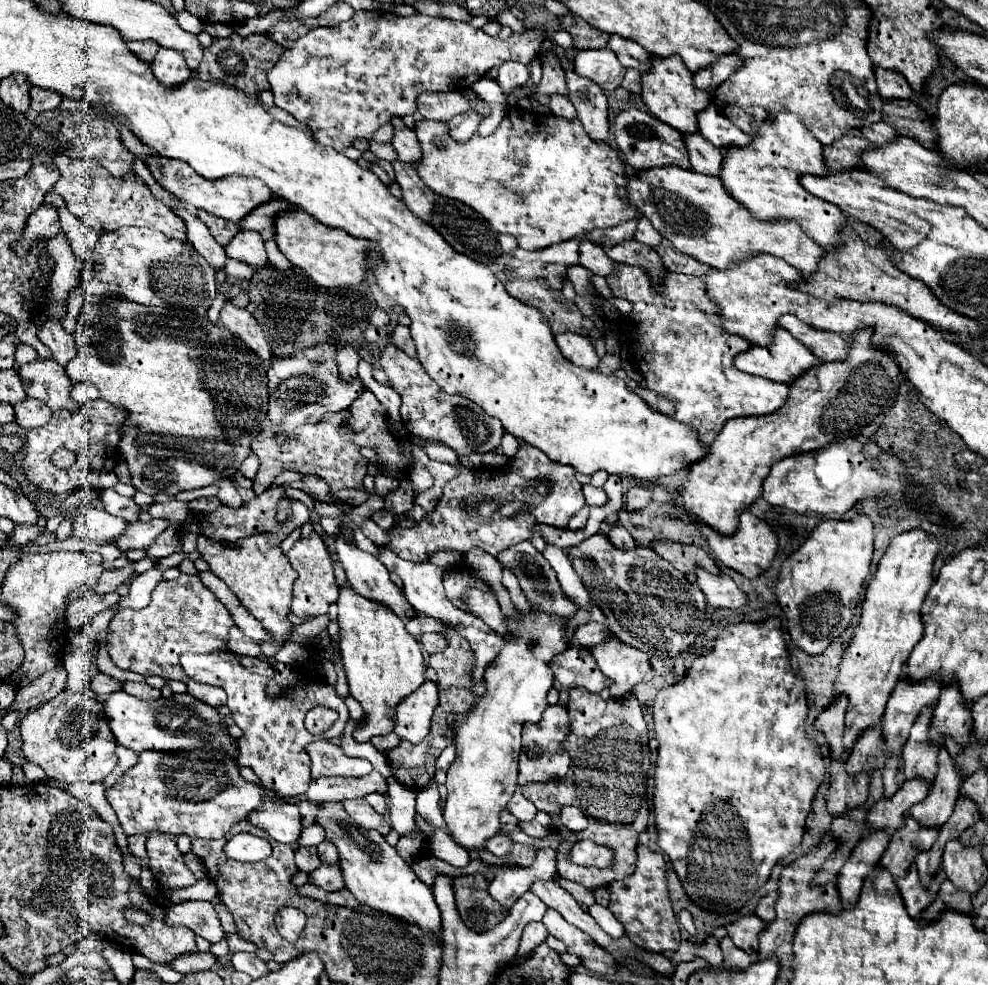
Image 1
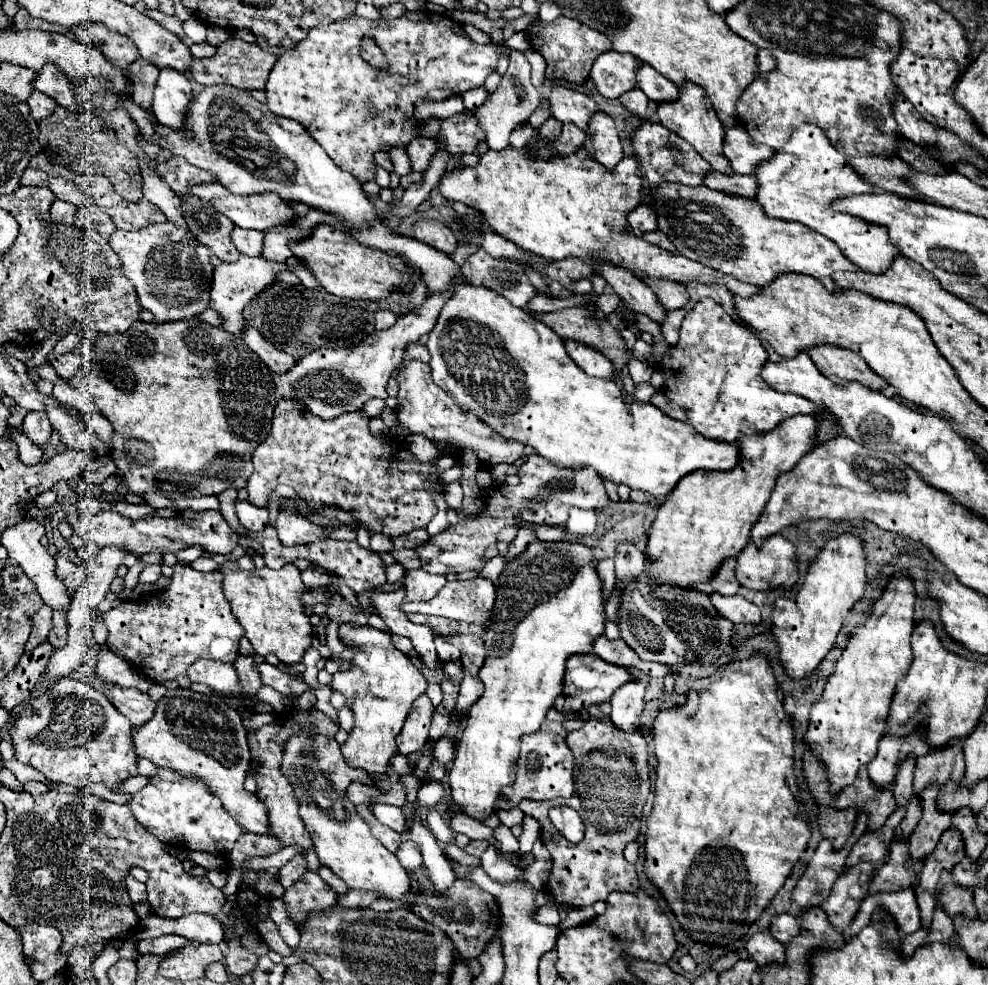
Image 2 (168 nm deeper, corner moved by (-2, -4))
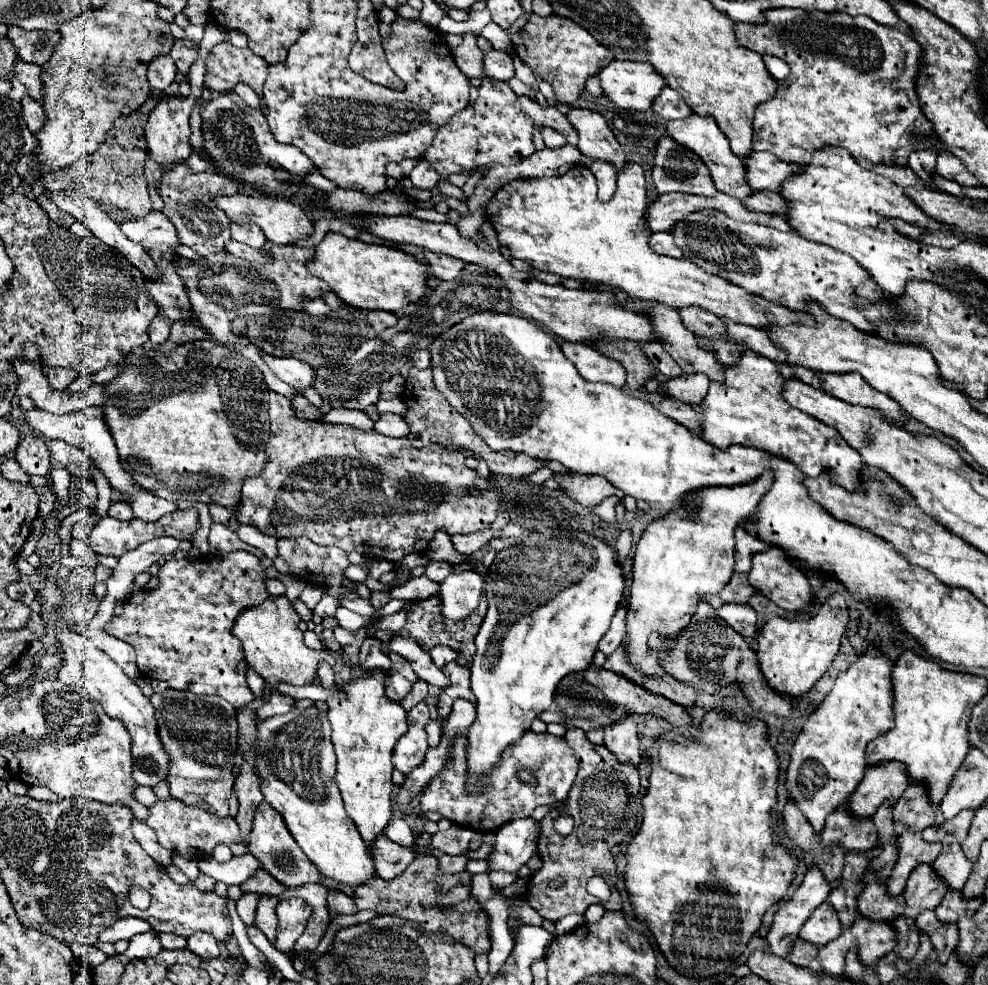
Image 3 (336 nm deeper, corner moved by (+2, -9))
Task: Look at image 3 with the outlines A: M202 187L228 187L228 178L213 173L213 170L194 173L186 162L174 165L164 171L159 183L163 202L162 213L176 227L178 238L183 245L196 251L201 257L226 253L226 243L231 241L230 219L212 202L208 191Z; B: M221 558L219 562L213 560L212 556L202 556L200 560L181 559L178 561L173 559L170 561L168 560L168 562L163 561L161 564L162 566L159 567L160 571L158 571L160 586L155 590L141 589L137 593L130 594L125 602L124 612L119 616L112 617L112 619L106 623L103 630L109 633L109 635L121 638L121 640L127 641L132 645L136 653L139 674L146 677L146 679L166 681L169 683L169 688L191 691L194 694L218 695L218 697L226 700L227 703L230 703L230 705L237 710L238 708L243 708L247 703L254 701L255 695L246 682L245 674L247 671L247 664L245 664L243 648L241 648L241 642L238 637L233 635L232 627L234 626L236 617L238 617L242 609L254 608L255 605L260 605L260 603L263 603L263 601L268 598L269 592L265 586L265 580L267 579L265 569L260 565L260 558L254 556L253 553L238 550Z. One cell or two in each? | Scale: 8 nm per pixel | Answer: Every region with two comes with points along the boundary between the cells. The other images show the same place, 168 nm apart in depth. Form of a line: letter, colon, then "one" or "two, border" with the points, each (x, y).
A: one
B: one

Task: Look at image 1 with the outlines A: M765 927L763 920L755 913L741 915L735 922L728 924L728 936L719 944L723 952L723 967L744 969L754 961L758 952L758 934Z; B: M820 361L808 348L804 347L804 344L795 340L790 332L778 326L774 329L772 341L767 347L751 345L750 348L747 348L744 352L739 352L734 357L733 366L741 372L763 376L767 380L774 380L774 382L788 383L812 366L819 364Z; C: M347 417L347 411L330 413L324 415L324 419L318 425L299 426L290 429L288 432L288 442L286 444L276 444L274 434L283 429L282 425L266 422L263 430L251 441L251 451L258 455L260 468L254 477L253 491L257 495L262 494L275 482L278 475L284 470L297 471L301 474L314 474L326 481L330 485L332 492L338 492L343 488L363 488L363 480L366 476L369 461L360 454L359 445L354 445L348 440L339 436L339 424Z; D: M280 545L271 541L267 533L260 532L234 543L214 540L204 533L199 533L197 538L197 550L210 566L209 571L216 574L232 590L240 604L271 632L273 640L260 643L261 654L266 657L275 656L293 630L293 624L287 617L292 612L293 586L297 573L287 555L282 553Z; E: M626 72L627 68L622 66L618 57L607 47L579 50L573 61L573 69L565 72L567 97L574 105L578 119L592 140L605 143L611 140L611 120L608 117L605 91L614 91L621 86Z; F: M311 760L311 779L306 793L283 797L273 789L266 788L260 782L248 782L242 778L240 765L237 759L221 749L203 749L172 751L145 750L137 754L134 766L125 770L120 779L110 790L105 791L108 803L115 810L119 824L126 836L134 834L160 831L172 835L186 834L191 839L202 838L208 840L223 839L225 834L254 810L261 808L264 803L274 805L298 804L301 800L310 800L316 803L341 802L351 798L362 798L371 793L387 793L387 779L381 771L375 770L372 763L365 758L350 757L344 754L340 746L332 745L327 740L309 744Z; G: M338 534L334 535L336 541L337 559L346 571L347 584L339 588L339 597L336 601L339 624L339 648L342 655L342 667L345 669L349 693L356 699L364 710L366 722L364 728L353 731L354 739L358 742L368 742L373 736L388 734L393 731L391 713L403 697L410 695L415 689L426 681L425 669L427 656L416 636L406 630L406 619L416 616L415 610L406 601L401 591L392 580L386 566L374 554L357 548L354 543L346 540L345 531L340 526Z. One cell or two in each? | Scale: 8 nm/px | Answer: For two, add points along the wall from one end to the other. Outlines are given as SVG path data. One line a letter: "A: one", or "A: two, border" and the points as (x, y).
A: two, border (727, 936), (735, 945), (754, 956)
B: one
C: one
D: one
E: two, border (572, 69), (579, 75), (594, 81), (604, 91)
F: two, border (374, 769), (362, 777), (322, 775), (311, 779)
G: two, border (347, 583), (361, 595), (387, 605), (406, 618)

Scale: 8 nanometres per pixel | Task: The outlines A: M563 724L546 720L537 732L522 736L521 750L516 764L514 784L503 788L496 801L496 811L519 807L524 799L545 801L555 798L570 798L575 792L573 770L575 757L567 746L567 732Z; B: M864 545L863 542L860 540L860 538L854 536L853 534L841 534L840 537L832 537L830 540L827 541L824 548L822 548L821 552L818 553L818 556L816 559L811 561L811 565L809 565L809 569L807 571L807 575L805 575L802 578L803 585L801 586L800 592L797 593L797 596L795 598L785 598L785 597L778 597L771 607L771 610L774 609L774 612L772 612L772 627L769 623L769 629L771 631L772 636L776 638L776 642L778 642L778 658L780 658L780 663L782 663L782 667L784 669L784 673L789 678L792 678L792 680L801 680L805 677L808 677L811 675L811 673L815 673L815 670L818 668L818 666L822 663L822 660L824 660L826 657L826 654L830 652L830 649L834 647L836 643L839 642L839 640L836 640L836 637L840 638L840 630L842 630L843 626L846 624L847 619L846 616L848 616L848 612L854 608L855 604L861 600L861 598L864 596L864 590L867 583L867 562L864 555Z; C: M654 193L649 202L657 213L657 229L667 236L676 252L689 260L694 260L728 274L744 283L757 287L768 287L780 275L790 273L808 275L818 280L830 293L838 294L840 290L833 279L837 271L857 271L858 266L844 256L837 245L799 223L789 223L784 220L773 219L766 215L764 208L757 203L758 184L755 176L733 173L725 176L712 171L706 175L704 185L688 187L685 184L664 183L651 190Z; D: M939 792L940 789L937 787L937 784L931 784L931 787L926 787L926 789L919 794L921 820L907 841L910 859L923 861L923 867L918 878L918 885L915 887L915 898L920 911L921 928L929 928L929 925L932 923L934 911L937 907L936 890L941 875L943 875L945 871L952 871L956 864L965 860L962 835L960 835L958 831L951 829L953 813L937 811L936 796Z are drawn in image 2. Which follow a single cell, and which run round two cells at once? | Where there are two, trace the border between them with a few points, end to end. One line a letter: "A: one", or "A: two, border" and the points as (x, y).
A: one
B: one
C: two, border (704, 185), (729, 195), (736, 195), (756, 201)
D: two, border (950, 829), (948, 828), (939, 837), (935, 847), (922, 860)

